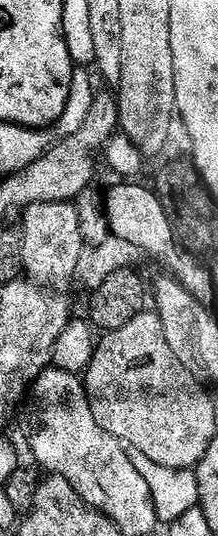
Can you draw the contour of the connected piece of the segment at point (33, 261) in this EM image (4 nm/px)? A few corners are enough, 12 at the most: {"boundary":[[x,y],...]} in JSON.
{"boundary":[[41,202],[21,217],[23,272],[40,289],[74,281],[79,209]]}

